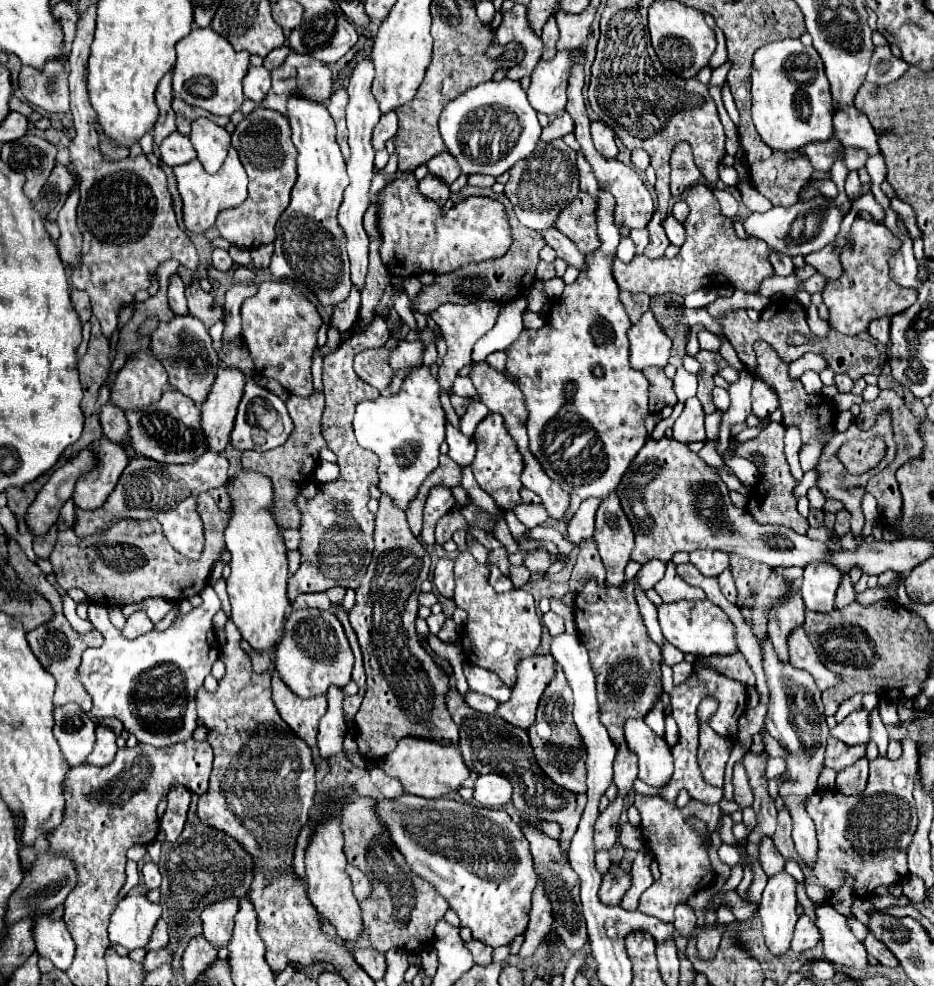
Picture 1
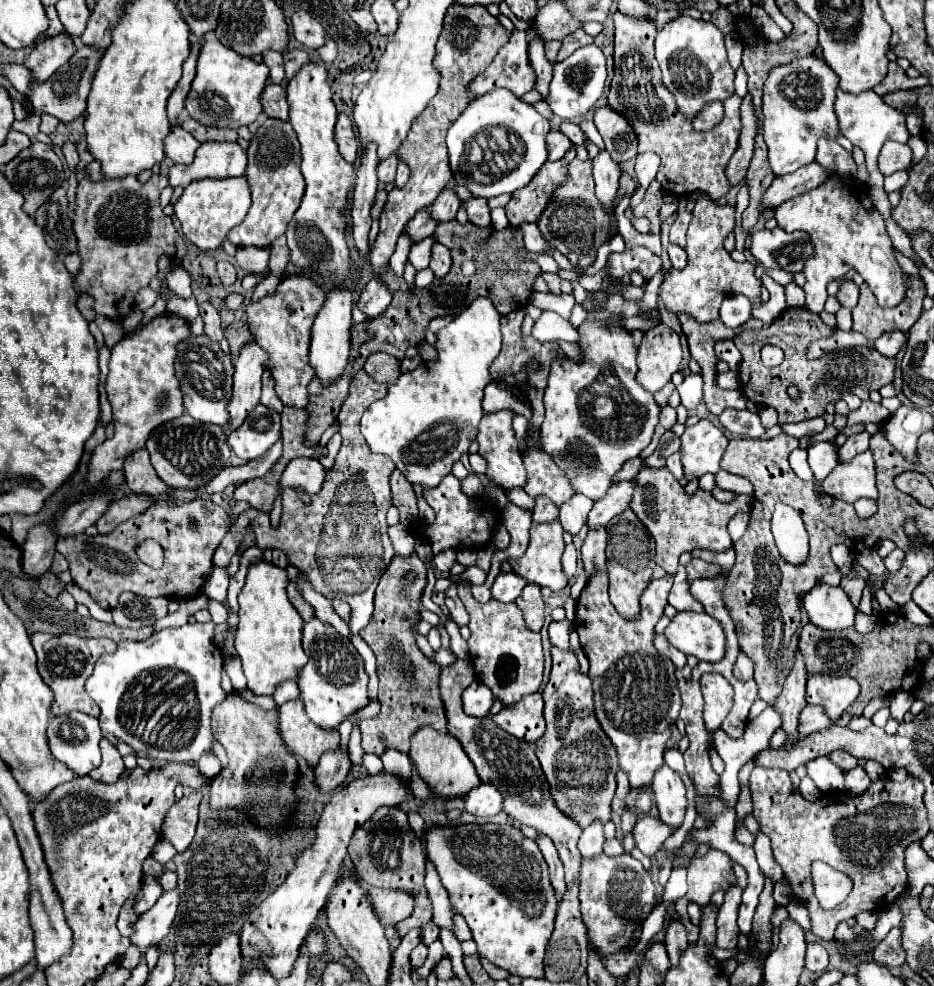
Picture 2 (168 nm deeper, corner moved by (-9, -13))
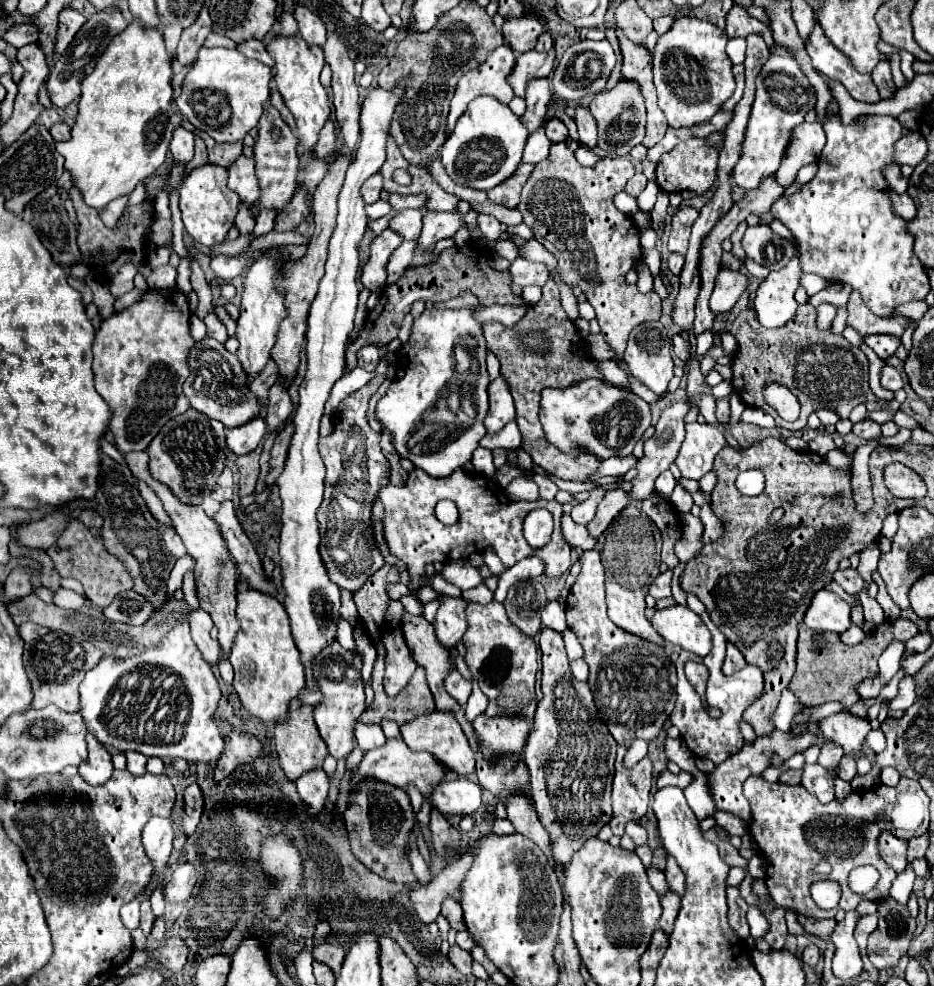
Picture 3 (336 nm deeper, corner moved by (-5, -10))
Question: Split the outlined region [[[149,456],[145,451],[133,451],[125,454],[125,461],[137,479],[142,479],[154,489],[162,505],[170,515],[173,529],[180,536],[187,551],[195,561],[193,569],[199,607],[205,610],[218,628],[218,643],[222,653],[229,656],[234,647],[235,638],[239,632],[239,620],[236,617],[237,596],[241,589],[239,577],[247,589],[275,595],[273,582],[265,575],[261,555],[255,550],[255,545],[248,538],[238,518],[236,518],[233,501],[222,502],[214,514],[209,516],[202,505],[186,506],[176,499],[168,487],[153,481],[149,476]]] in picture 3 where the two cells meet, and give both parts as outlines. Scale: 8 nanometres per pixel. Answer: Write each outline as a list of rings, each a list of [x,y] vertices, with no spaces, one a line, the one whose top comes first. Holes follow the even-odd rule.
[[[133,451],[125,454],[128,468],[137,479],[142,479],[145,484],[154,489],[154,493],[158,495],[166,512],[170,515],[173,529],[182,539],[187,555],[194,558],[195,566],[193,572],[196,579],[199,607],[211,616],[214,626],[218,628],[217,641],[220,644],[220,648],[222,648],[222,653],[225,656],[229,656],[240,628],[239,620],[236,617],[237,596],[241,589],[238,584],[239,572],[237,565],[232,553],[228,551],[224,537],[221,535],[219,524],[205,512],[202,505],[186,506],[171,494],[168,487],[153,481],[153,478],[149,476],[149,460],[148,453],[145,451]]]
[[[233,501],[222,502],[212,519],[219,524],[221,535],[228,551],[232,553],[245,588],[275,595],[275,586],[263,570],[262,556],[257,553],[255,545],[236,518]]]

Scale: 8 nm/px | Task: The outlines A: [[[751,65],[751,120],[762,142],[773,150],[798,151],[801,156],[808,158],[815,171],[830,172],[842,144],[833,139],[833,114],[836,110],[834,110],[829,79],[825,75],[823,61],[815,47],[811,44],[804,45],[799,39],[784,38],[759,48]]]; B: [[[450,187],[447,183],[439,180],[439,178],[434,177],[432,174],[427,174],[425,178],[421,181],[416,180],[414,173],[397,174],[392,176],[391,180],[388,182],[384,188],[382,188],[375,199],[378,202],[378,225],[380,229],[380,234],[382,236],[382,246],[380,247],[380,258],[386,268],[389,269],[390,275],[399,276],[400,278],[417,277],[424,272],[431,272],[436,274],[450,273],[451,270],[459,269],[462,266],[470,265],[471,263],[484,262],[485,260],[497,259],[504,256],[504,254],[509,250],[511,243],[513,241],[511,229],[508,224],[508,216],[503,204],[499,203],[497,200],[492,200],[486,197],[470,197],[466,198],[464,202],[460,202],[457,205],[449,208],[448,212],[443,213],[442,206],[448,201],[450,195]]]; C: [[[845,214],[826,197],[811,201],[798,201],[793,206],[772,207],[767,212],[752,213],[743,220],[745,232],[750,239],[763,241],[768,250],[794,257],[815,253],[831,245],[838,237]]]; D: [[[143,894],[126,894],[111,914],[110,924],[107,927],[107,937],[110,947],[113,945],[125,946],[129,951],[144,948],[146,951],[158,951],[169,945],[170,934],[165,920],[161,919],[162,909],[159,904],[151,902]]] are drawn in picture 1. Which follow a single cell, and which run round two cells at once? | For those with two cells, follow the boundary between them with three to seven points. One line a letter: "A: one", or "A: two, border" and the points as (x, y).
A: two, border (832, 139), (810, 141), (797, 150)
B: two, border (418, 181), (416, 185), (418, 191), (441, 206)
C: one
D: two, border (160, 918), (154, 925), (149, 940), (144, 947)

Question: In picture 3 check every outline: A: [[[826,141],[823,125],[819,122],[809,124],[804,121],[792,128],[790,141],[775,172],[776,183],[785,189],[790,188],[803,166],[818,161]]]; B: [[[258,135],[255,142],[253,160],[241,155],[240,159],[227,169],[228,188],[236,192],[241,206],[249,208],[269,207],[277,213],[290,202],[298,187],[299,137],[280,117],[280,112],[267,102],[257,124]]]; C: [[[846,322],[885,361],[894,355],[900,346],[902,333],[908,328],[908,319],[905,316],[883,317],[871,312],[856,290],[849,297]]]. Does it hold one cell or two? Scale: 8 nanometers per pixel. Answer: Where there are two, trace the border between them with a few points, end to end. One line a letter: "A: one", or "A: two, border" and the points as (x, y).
A: one
B: two, border (253, 160), (255, 176), (259, 185), (259, 197), (256, 200), (256, 205)
C: two, border (863, 337), (871, 333), (889, 333), (899, 338)

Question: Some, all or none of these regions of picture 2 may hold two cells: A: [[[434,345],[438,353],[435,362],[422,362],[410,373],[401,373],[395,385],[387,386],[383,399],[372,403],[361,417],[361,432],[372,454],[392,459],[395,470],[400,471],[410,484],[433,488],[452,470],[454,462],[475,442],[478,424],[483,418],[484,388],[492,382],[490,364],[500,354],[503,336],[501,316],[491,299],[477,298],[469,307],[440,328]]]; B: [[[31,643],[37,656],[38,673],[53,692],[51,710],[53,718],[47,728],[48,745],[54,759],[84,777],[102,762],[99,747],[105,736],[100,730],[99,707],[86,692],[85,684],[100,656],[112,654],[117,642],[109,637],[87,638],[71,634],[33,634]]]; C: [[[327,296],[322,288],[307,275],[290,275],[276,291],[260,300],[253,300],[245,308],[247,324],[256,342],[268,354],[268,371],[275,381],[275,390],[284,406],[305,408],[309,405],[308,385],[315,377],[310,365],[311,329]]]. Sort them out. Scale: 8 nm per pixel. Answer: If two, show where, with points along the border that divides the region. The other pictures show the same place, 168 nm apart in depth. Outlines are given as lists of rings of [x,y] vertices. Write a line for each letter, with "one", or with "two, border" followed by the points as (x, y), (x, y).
A: one
B: two, border (53, 716), (66, 714), (71, 710), (81, 710), (96, 718)
C: one

